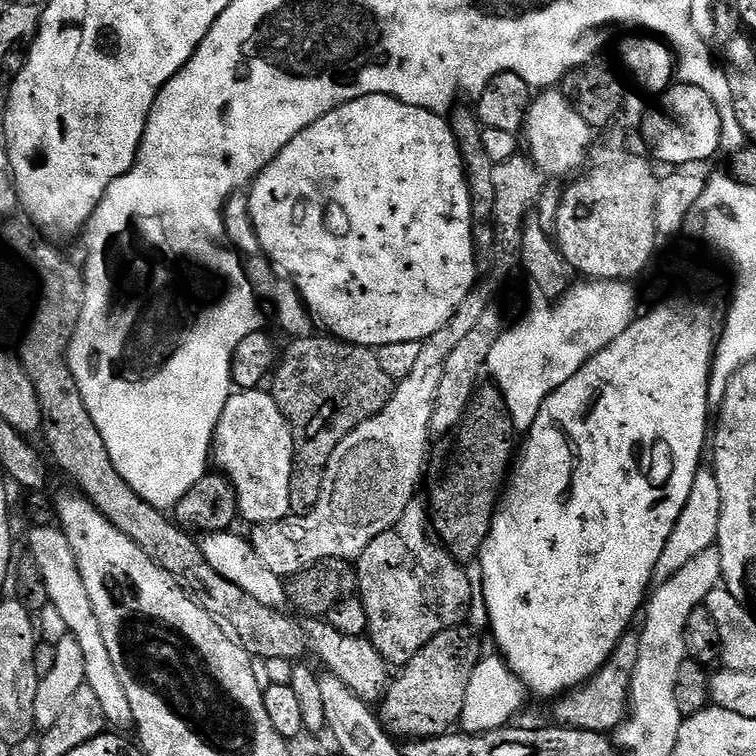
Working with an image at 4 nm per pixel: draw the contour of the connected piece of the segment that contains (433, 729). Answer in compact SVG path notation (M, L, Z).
M468 626L442 630L442 634L426 642L426 646L422 646L422 650L418 650L418 654L414 654L414 658L410 658L410 662L397 671L400 672L397 676L395 673L388 691L378 704L381 724L396 738L408 736L412 740L428 740L432 736L451 733L459 725L462 706L466 702L466 686L470 686L470 674L474 674L474 666L478 666L480 659L480 640Z

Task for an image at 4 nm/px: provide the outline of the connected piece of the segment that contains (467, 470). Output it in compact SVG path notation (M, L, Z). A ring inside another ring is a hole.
M496 386L484 387L477 387L476 395L468 403L454 436L456 465L441 478L440 485L432 492L432 508L430 504L431 531L450 555L461 562L479 557L514 460L514 427L504 396Z

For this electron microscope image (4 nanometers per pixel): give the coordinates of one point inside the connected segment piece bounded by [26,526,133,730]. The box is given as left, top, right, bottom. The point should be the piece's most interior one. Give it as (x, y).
(48, 546)

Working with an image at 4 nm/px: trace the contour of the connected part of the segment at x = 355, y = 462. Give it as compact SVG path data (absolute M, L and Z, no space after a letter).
M457 316L451 319L446 327L438 330L429 340L422 343L422 355L418 357L418 363L414 366L414 370L410 370L410 374L406 374L406 378L399 381L392 389L392 397L390 402L386 402L386 406L378 414L374 414L366 422L362 422L352 432L343 433L338 442L338 446L330 454L330 462L326 465L325 474L322 476L322 483L318 488L316 504L309 512L303 514L289 514L285 520L278 522L270 522L269 524L257 524L251 529L250 539L254 550L258 554L258 558L262 558L262 562L266 562L266 566L270 566L270 570L274 570L274 574L278 574L282 578L291 578L303 572L305 568L309 568L311 564L316 564L319 560L347 560L355 561L356 557L362 554L362 550L366 550L366 546L370 546L370 542L374 542L374 538L381 536L386 530L394 528L398 521L402 518L402 514L406 510L406 506L417 495L416 487L420 484L420 475L424 472L424 455L428 452L428 440L430 441L430 418L434 410L434 402L438 392L438 382L442 380L442 370L446 366L446 358L450 358L450 350L454 350L454 346L458 346L458 342L462 342L462 338L466 338L466 333L470 328L468 326L468 316Z

